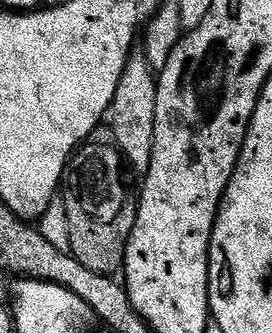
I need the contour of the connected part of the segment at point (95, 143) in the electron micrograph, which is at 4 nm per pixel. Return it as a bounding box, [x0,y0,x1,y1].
[61,125,137,276]

